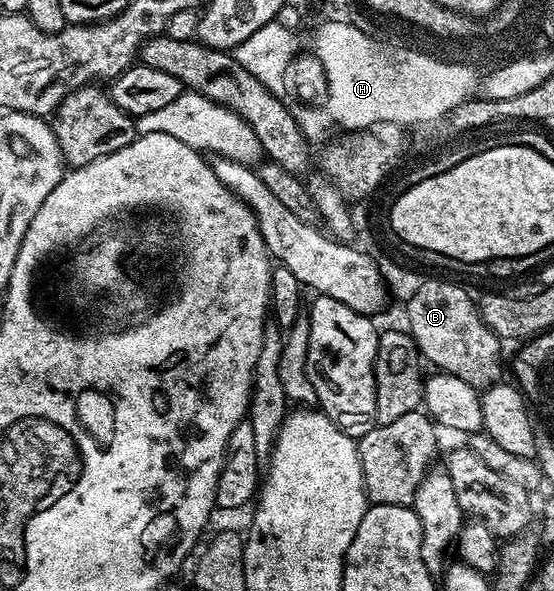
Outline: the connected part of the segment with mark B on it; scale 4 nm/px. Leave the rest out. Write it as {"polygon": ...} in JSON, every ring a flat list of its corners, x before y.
{"polygon":[[427,278,421,290,405,301,407,308,406,331,415,341,416,349,424,361,436,364,440,373,456,376,469,382,477,390,500,379,498,336,485,326,476,301,459,284,447,280]]}

